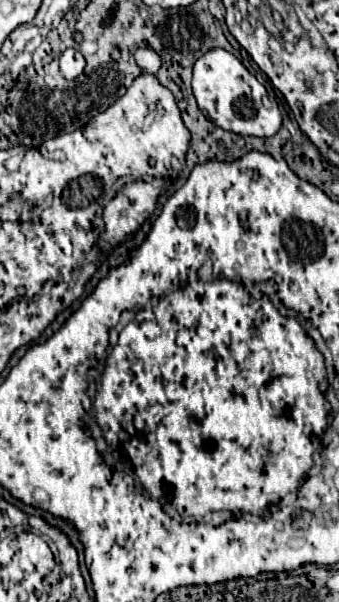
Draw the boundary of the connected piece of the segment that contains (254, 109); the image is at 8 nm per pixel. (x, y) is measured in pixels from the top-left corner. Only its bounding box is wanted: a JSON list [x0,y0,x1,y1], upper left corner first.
[193,49,283,137]

